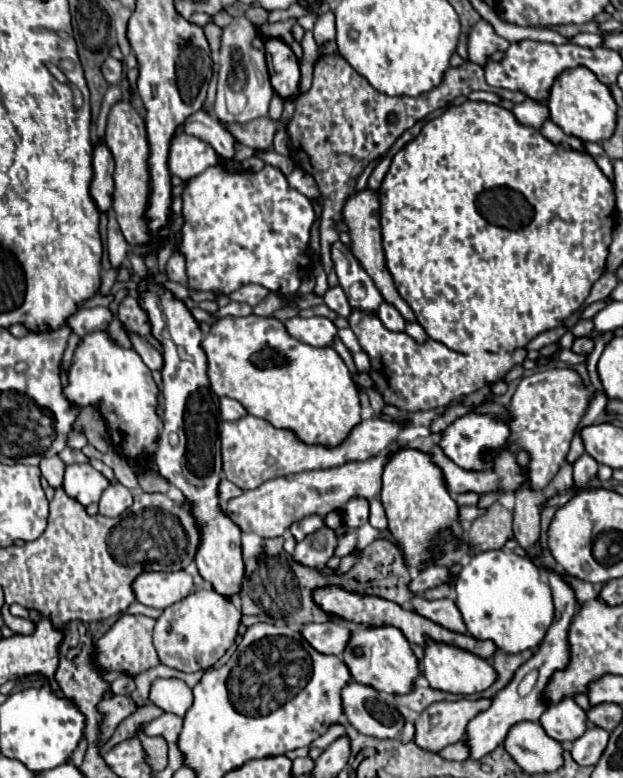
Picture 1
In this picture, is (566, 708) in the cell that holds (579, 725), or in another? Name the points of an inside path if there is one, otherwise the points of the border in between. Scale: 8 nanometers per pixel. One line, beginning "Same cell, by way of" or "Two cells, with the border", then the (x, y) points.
Same cell, by way of (569, 718)

